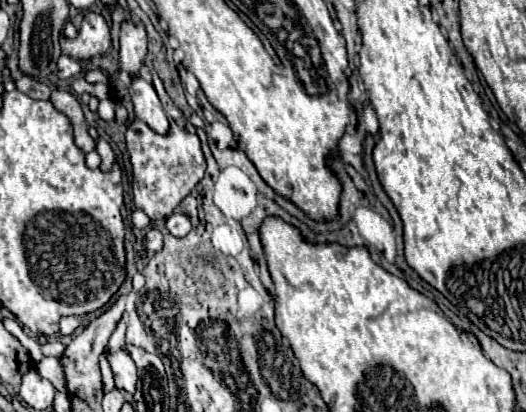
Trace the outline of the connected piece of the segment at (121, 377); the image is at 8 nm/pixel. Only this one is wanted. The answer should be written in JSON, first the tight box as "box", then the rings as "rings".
{"box":[104,349,138,393],"rings":[[[104,349],[104,357],[110,363],[110,369],[116,379],[116,387],[126,389],[128,393],[134,393],[138,377],[136,377],[136,365],[134,365],[132,357],[128,353],[124,353],[122,349],[118,349],[118,351]]]}

